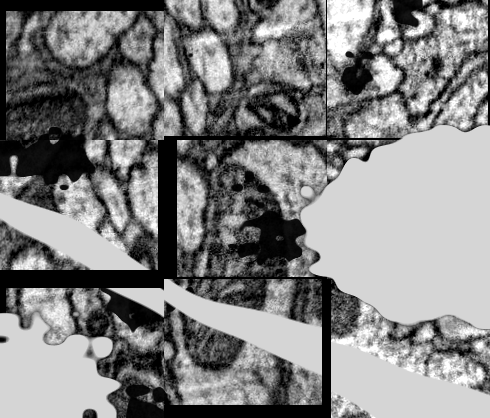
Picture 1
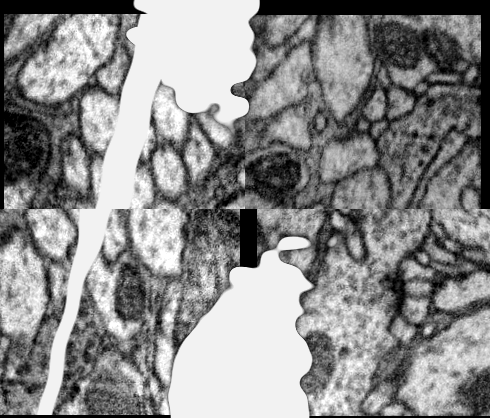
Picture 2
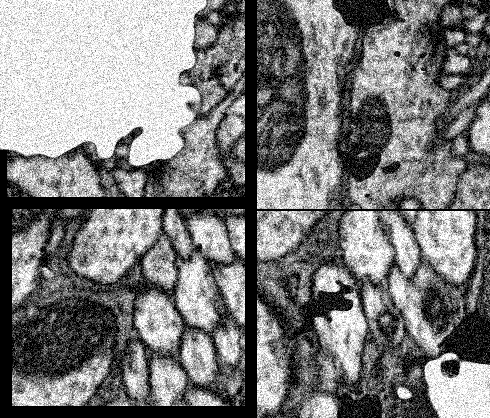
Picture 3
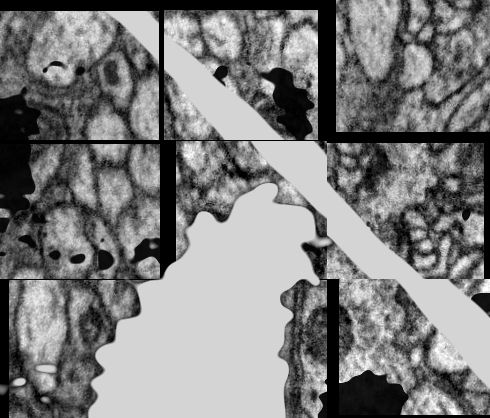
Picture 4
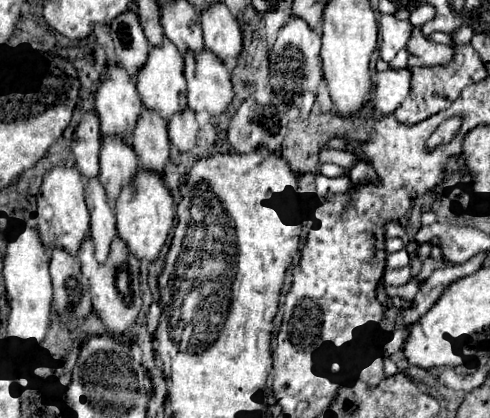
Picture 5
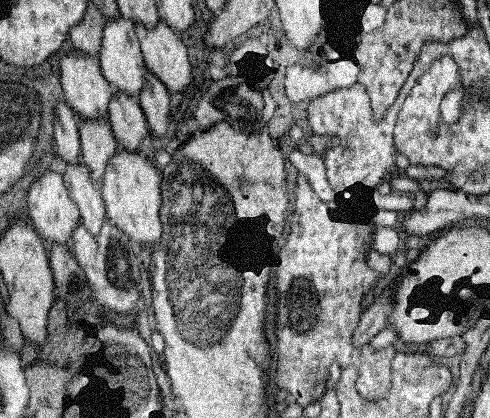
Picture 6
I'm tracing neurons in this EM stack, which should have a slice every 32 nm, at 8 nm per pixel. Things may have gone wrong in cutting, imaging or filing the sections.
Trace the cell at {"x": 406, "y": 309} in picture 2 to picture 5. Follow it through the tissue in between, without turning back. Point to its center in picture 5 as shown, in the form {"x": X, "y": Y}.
{"x": 399, "y": 277}

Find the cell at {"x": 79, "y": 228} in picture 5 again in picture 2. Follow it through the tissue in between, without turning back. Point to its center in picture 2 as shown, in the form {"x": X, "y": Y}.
{"x": 51, "y": 229}

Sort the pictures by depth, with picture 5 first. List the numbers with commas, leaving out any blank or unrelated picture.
5, 4, 3, 1, 6, 2

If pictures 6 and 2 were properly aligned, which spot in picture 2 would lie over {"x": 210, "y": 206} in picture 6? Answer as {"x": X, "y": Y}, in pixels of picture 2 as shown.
{"x": 231, "y": 253}

